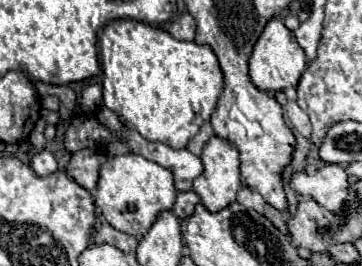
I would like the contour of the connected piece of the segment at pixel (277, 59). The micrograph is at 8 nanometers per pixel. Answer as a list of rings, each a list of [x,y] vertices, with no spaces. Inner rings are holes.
[[[272,18],[262,36],[258,38],[254,52],[250,56],[250,80],[258,90],[276,94],[286,88],[294,88],[306,68],[306,56],[304,50],[298,46],[294,32],[290,32],[280,18]]]

